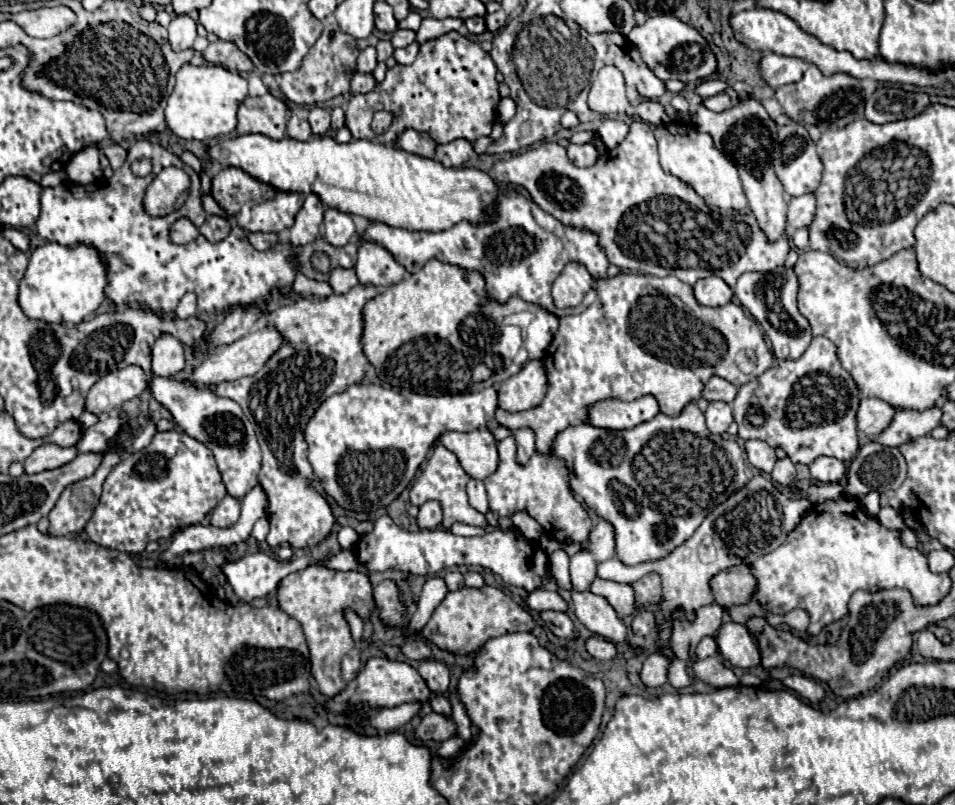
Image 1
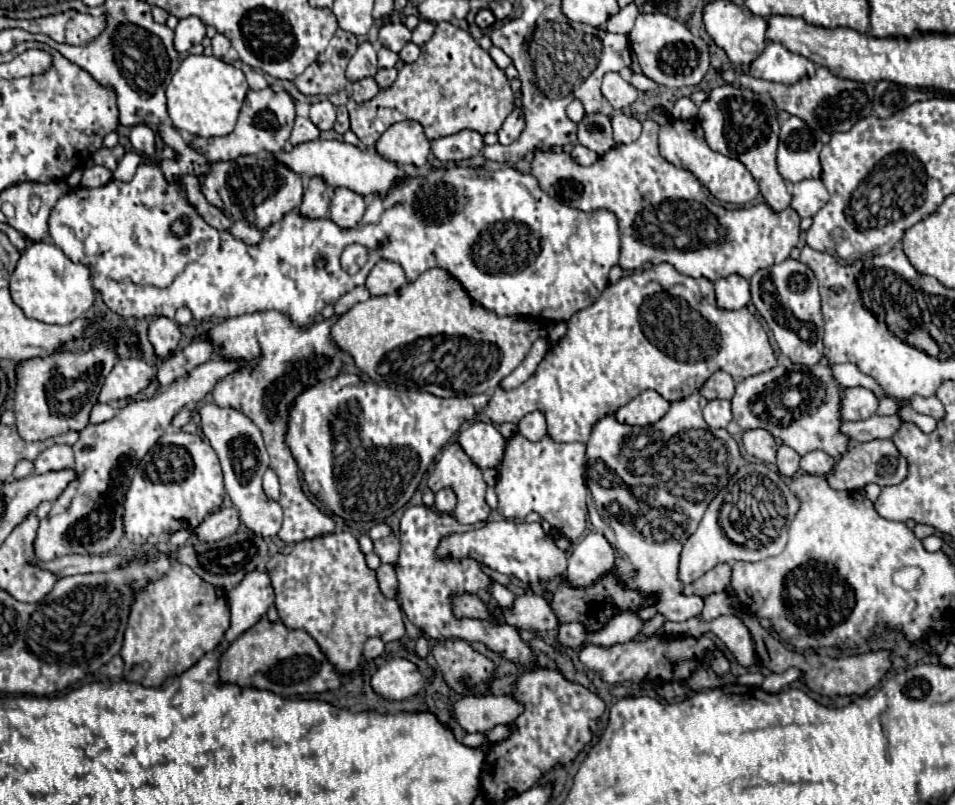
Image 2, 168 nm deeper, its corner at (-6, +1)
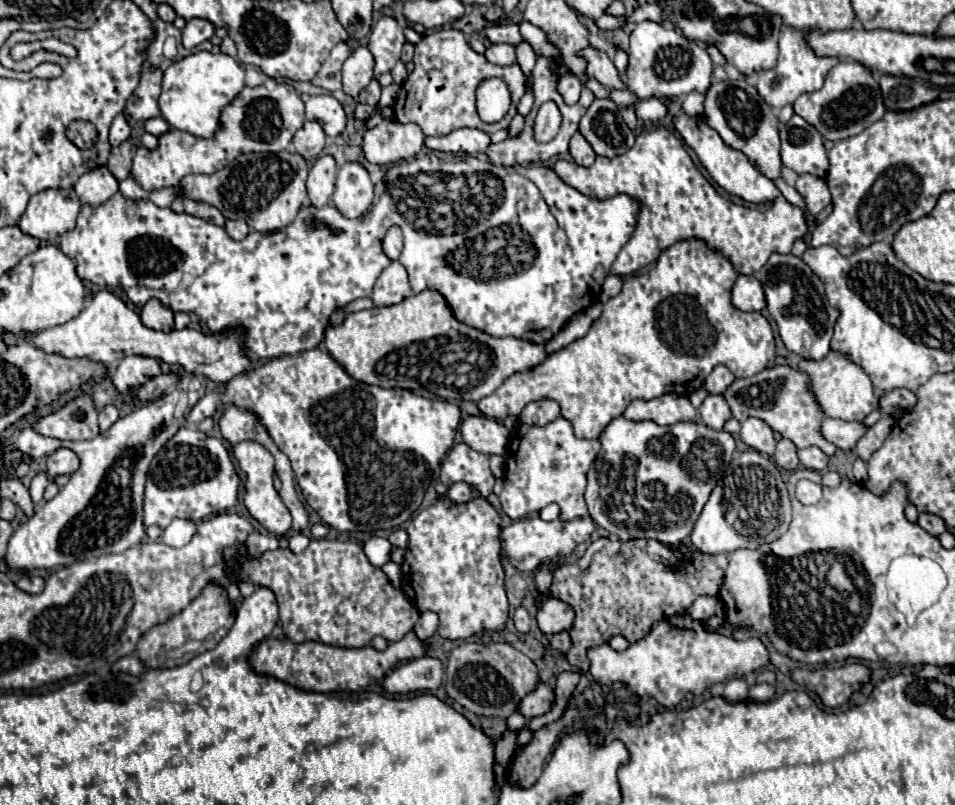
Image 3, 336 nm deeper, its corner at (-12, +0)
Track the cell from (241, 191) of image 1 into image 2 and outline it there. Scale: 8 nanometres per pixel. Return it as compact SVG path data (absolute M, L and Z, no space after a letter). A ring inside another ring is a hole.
M270 153L268 155L244 155L234 161L218 161L210 165L208 173L198 175L200 191L206 201L218 207L232 221L246 219L258 229L280 221L286 213L294 211L302 203L302 177L290 167L278 163Z

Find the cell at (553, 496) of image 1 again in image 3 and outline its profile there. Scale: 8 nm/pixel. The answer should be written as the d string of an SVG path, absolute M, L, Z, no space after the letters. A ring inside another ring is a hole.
M562 416L552 424L540 426L516 426L516 436L512 434L510 450L506 456L504 490L500 494L500 504L506 516L512 520L524 518L532 512L540 512L544 506L556 502L560 506L560 520L570 522L588 516L584 490L586 472L600 450L598 440L580 440L572 432L572 424Z

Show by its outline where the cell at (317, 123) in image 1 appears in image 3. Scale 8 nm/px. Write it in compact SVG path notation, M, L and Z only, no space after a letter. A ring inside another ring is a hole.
M332 94L310 96L306 100L306 118L320 122L320 126L324 128L324 132L328 136L342 134L342 130L346 126L344 108Z

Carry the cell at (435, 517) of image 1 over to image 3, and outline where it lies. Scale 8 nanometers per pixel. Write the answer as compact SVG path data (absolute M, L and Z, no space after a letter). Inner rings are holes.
M456 482L448 488L448 500L454 504L464 504L468 500L472 500L472 488L468 488L468 484L464 482Z

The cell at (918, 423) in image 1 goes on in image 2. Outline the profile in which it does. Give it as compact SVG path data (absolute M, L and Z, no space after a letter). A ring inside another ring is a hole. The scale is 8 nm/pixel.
M872 415L870 419L862 419L858 423L844 421L840 431L848 439L870 441L870 439L890 439L900 429L900 425L902 425L902 419L898 415L890 415L890 417Z

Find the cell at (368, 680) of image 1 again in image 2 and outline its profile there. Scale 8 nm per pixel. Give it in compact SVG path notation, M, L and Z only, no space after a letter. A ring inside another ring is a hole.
M392 659L372 675L372 689L386 699L406 699L418 691L422 675L408 659Z

